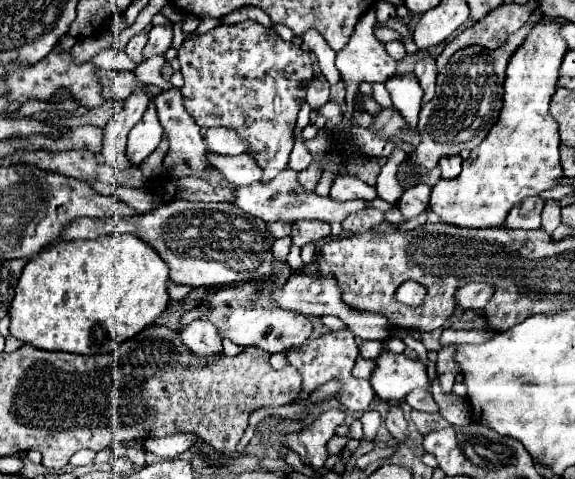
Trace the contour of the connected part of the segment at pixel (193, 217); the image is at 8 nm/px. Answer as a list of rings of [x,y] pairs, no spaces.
[[[172,200],[160,208],[132,218],[80,218],[72,220],[60,240],[98,238],[108,234],[134,234],[144,240],[170,268],[174,284],[220,286],[252,282],[272,274],[272,234],[262,220],[248,216],[232,202]]]

